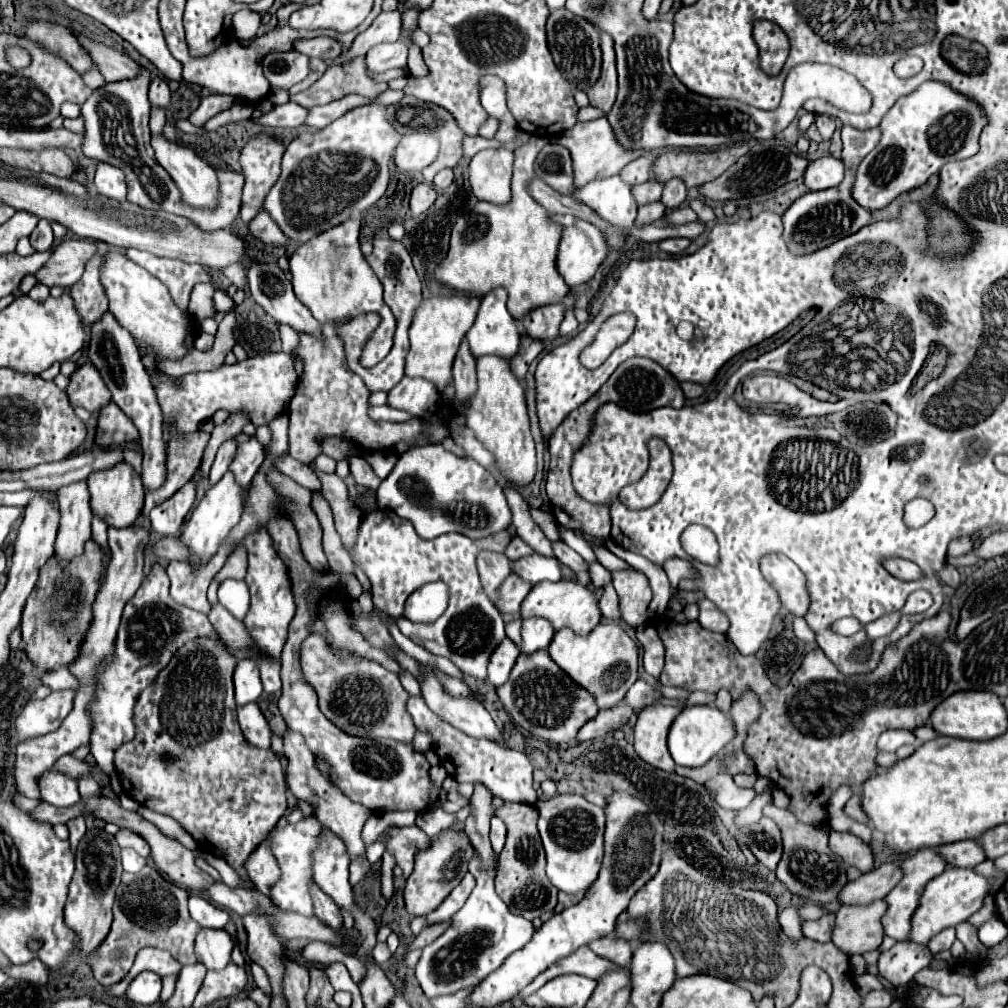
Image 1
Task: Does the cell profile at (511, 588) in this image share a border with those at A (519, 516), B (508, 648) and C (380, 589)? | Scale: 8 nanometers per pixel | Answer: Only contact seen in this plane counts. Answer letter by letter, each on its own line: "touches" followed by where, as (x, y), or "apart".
A: apart
B: apart
C: touches (497, 608)

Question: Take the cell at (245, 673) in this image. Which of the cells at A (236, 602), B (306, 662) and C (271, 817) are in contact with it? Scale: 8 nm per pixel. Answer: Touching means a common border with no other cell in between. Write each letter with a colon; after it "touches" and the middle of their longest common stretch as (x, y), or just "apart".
A: apart
B: apart
C: touches (233, 684)

